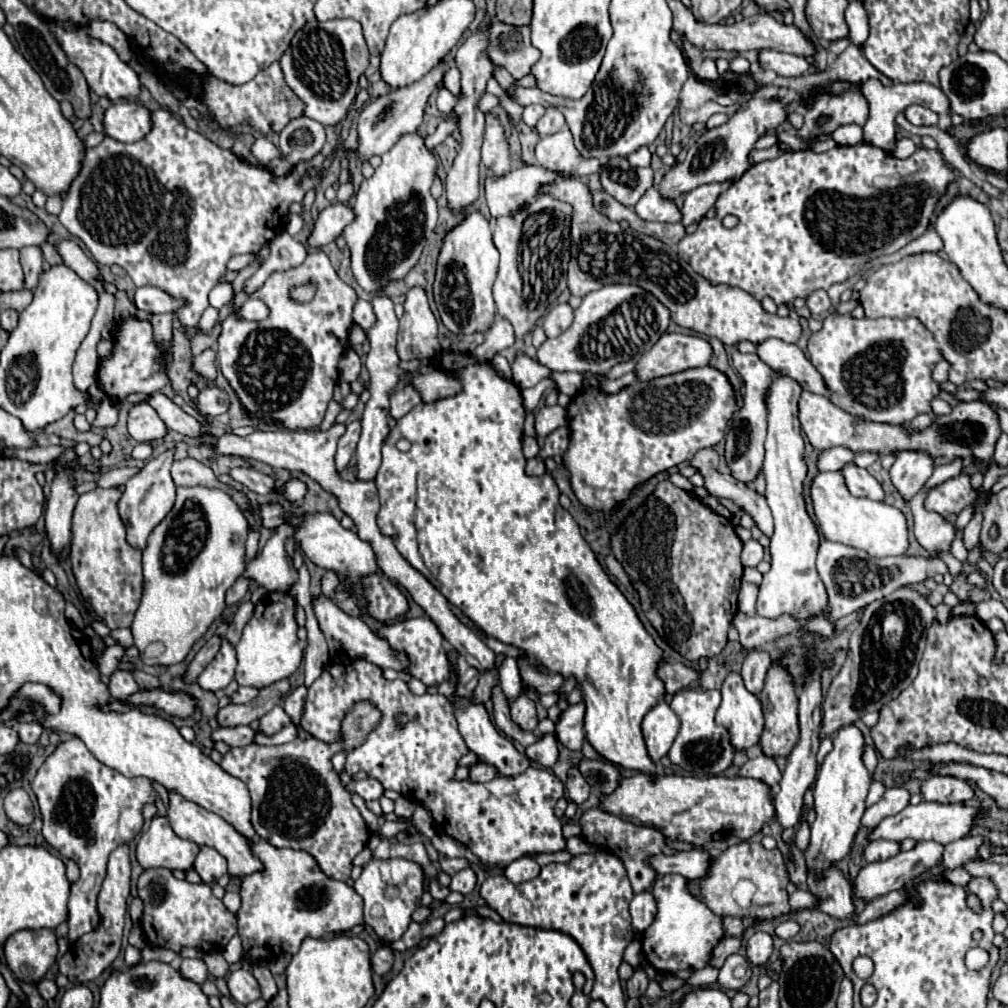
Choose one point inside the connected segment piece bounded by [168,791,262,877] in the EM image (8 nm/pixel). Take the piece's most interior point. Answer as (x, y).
(189, 821)

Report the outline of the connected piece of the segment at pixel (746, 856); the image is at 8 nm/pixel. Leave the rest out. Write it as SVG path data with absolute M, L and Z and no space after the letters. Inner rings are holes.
M742 841L738 845L728 847L726 851L722 851L720 855L714 857L712 867L708 871L708 877L704 881L696 881L698 889L700 889L700 897L702 901L720 917L752 917L752 919L776 919L782 915L788 915L790 903L788 903L788 893L786 893L786 885L788 885L788 869L786 869L786 859L782 855L780 849L774 851L766 851L758 841ZM740 879L750 879L758 891L754 897L754 907L752 909L742 909L738 905L734 905L732 899L732 889Z

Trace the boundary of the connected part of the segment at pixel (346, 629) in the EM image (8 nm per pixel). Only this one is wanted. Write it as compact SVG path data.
M324 595L312 599L312 609L316 613L316 619L320 623L320 629L322 633L326 635L326 641L328 641L328 647L330 647L330 655L332 655L332 661L338 661L338 653L342 657L342 651L344 651L344 657L346 659L366 659L370 663L376 663L378 667L382 669L396 669L398 673L404 673L408 675L408 657L406 653L394 653L394 649L388 645L386 639L378 637L366 623L364 619L358 619L358 617L350 617L346 615L344 611L338 611L336 603L332 603L330 599L326 599Z

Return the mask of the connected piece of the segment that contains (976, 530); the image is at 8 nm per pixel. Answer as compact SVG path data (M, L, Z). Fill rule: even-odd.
M976 513L970 521L970 525L964 529L964 535L962 535L962 541L964 541L964 547L968 551L972 551L976 545L978 545L978 535L980 535L980 525L982 525L982 515Z

